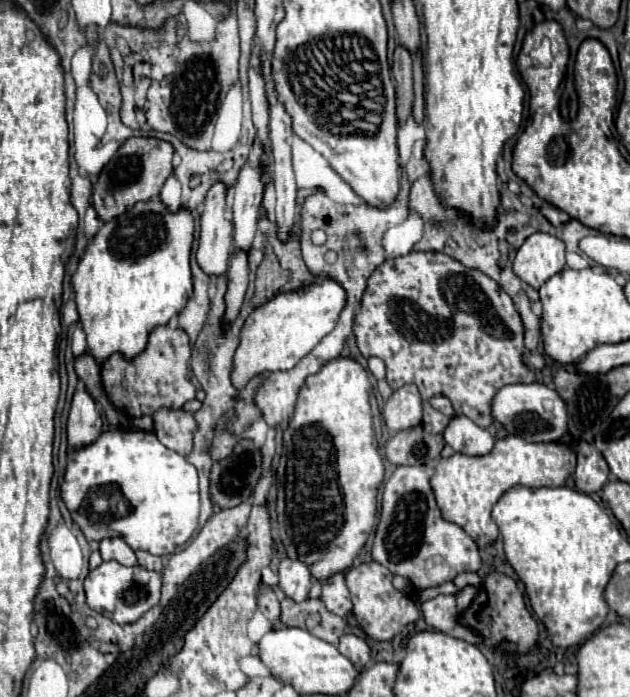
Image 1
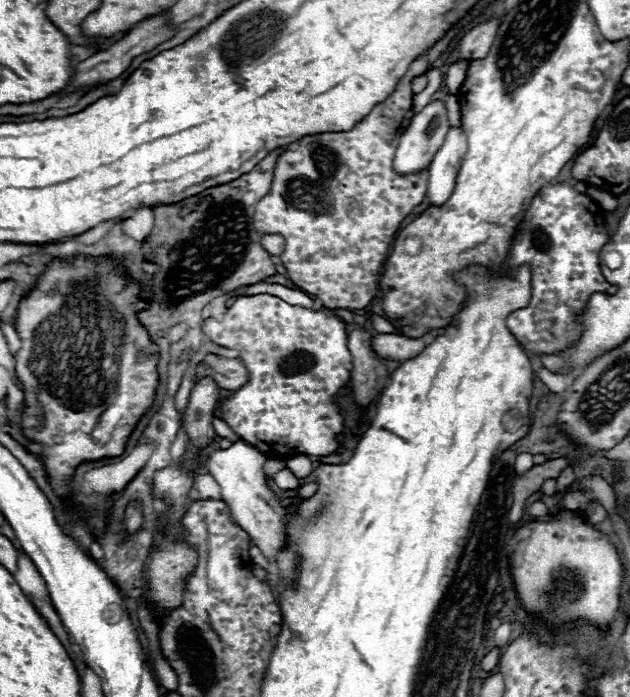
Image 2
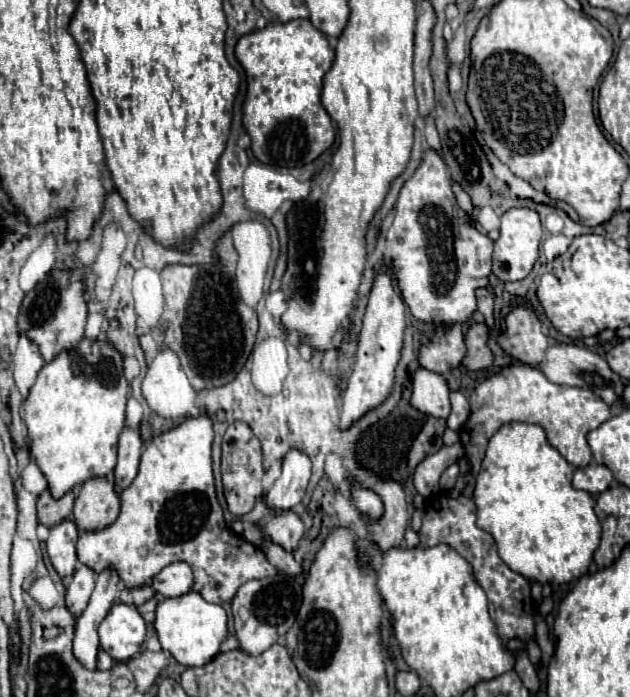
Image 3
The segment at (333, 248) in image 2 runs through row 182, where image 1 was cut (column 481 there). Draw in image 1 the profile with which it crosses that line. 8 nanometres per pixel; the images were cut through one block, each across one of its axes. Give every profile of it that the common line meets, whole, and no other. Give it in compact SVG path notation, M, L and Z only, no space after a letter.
M410 252L380 264L368 280L352 332L364 358L378 356L384 360L386 380L392 390L398 390L402 384L418 386L424 402L422 426L434 434L440 434L450 418L432 408L432 396L446 396L456 414L464 414L474 424L488 428L492 424L492 398L502 386L536 382L536 374L524 364L524 326L512 298L508 298L492 278L456 262L456 258L444 252Z

